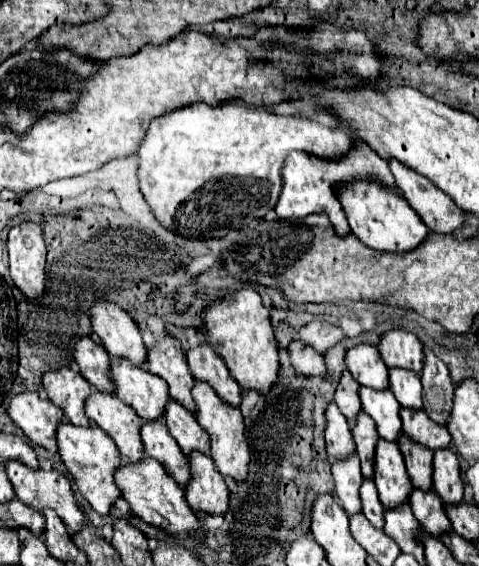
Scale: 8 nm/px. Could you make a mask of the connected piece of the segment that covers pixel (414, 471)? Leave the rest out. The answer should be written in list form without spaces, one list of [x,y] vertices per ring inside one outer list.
[[[405,433],[399,435],[397,439],[399,449],[405,457],[405,465],[407,465],[407,473],[413,481],[415,487],[429,491],[431,489],[431,461],[433,461],[433,451],[411,441],[411,437],[407,437]]]

